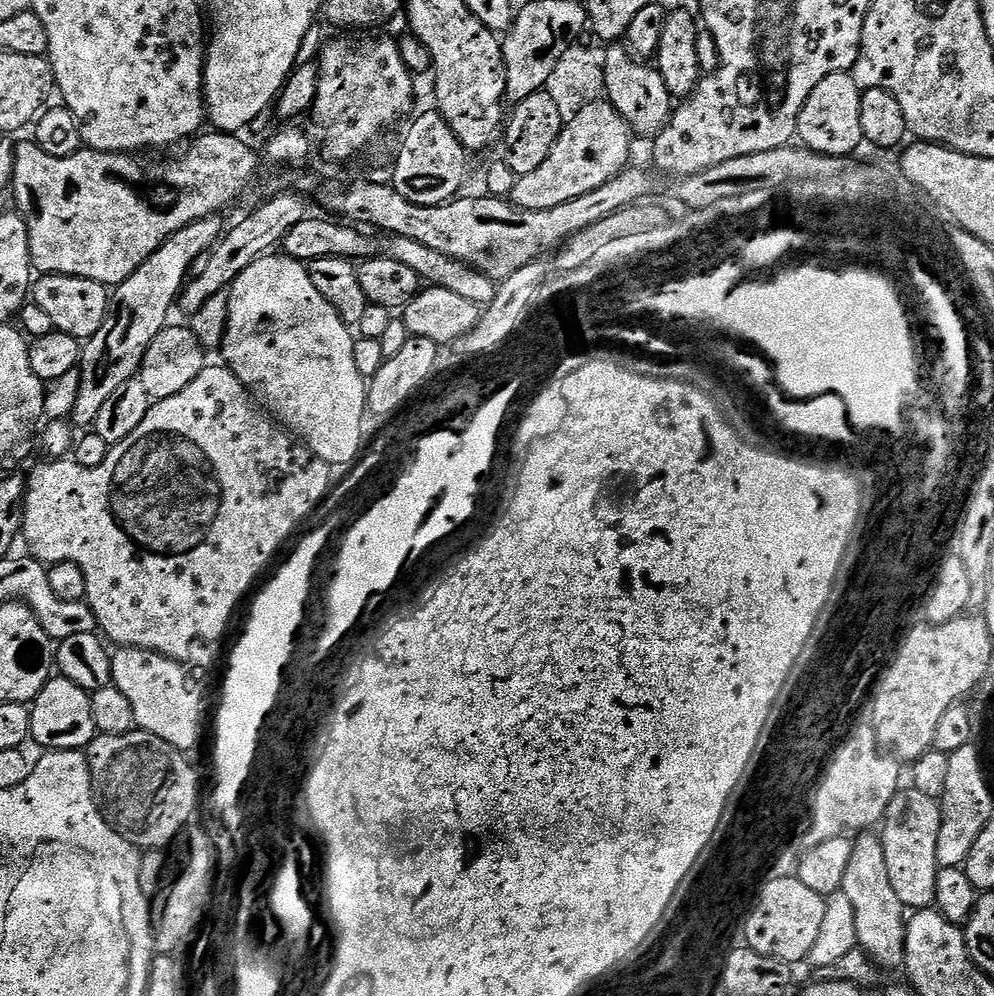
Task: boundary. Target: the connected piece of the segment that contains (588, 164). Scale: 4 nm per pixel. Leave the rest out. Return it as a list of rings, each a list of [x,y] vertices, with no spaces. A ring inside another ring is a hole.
[[[596,98],[588,104],[576,117],[565,123],[560,132],[558,142],[554,142],[554,150],[534,174],[526,174],[517,179],[510,197],[511,203],[522,210],[554,210],[554,206],[562,206],[570,202],[570,198],[582,198],[582,194],[590,194],[590,190],[598,190],[598,186],[610,182],[625,168],[629,167],[632,156],[632,140],[634,133],[628,124],[614,110],[607,99]]]

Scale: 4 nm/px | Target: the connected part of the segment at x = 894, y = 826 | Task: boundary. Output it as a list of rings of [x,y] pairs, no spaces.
[[[901,787],[900,791],[890,798],[886,814],[878,828],[882,841],[882,850],[886,850],[886,871],[890,873],[890,886],[898,894],[905,909],[919,910],[933,907],[934,882],[941,866],[938,862],[938,830],[942,826],[940,806],[934,798],[926,798],[917,788]]]

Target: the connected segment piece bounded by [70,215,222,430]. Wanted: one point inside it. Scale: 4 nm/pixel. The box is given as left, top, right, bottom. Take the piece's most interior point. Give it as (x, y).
(138, 310)

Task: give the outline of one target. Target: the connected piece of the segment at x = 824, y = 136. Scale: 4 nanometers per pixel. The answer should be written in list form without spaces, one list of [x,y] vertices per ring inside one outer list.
[[[851,72],[830,74],[814,86],[810,98],[806,98],[806,106],[802,106],[802,114],[798,114],[796,136],[799,143],[823,156],[851,157],[852,152],[865,143],[862,134],[862,89],[856,84]]]

